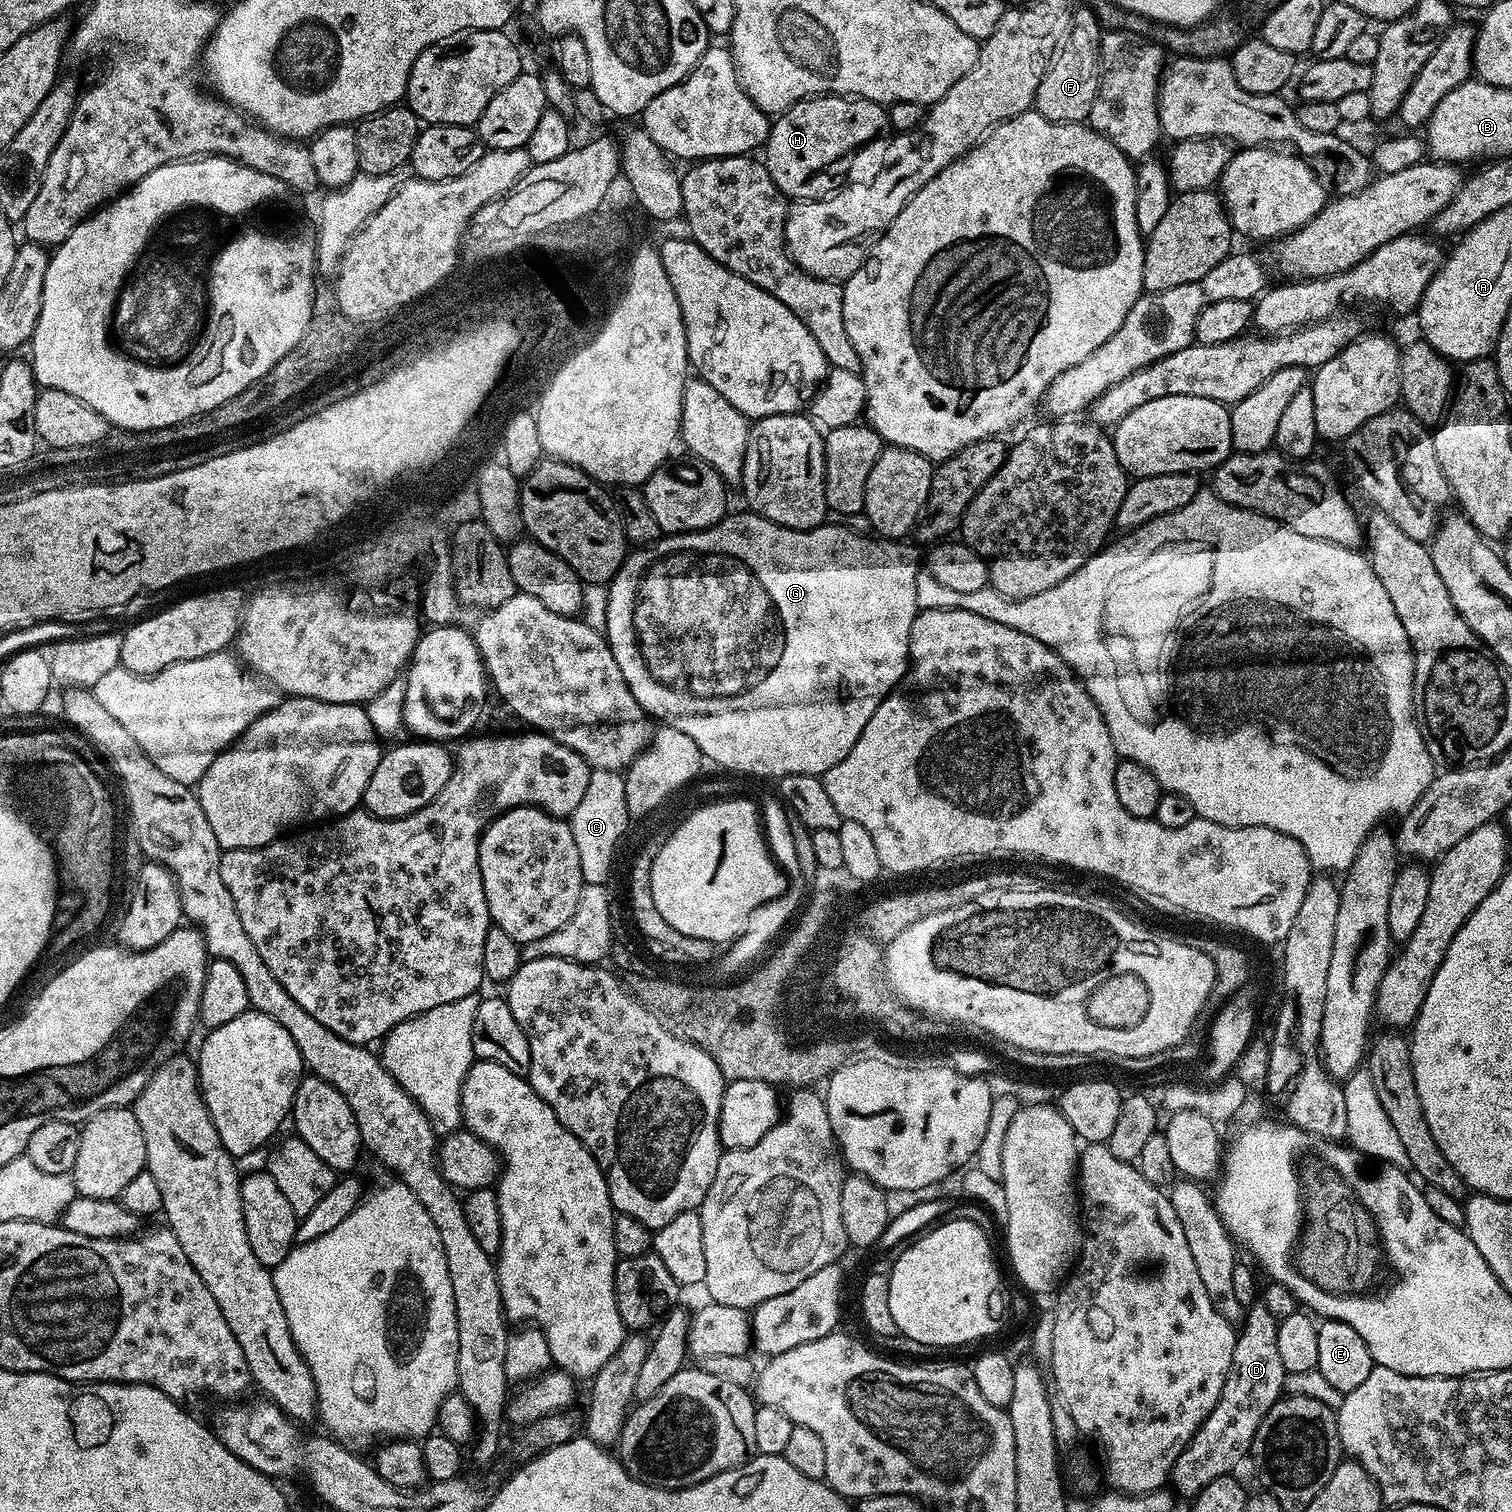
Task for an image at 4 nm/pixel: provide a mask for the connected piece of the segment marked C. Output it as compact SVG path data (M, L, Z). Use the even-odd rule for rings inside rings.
M592 769L589 785L568 821L571 833L574 834L574 842L577 843L584 883L607 885L618 842L630 823L624 776L620 772Z

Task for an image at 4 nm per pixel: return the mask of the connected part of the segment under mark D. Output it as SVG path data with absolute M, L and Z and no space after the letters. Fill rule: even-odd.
M1257 1302L1243 1313L1230 1370L1226 1374L1226 1386L1222 1386L1222 1394L1214 1410L1210 1410L1206 1422L1198 1426L1194 1438L1190 1438L1174 1462L1170 1477L1171 1491L1191 1502L1199 1492L1206 1490L1206 1486L1210 1486L1210 1482L1214 1482L1214 1478L1235 1473L1235 1468L1243 1460L1245 1463L1252 1451L1254 1434L1258 1434L1262 1418L1266 1418L1270 1406L1281 1399L1285 1388L1286 1373L1282 1357L1278 1355L1278 1321L1263 1302Z

